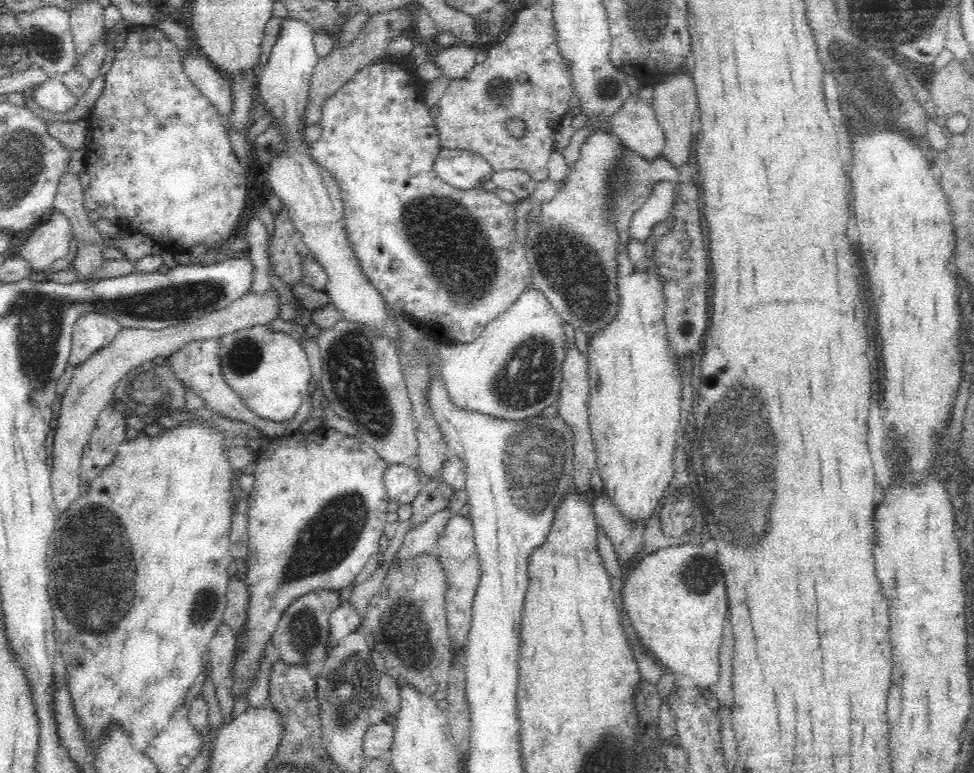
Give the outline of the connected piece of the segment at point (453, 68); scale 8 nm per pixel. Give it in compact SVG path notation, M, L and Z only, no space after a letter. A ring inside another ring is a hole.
M454 44L451 47L438 48L434 62L450 79L463 79L475 65L478 46Z

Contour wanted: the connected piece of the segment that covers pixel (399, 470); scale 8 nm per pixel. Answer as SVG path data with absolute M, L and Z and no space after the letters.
M391 464L384 473L384 484L390 500L401 504L411 503L420 492L421 483L414 466Z

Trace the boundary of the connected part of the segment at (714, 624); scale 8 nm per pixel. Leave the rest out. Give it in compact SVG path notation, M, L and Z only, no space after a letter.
M681 543L658 549L652 554L643 554L624 572L622 578L623 608L645 649L660 660L661 666L667 667L675 674L686 675L692 686L696 685L708 692L712 691L720 678L721 664L718 658L729 603L724 576L717 553L708 552L702 544Z

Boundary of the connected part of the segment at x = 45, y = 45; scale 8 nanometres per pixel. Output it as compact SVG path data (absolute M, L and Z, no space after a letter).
M45 6L29 13L20 13L17 17L21 28L20 33L24 36L24 44L29 50L34 68L42 69L50 79L66 74L74 68L77 59L69 13L66 10L57 6Z

